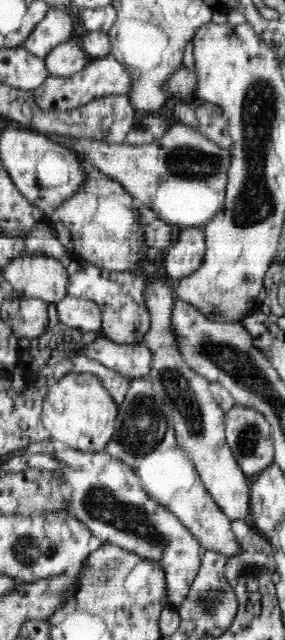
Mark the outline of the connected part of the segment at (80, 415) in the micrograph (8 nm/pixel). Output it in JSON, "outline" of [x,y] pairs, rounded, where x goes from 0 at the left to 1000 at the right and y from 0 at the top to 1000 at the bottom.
{"outline":[[[239,584],[151,616],[144,655],[196,697],[291,706],[372,703],[400,680],[411,647],[414,631],[326,584]]]}

